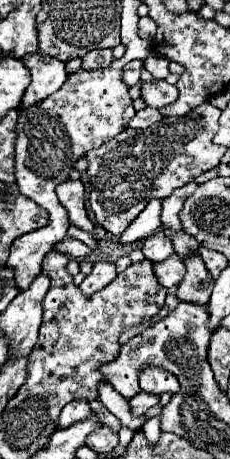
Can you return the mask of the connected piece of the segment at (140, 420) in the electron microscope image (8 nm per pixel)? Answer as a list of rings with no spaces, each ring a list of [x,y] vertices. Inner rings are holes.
[[[102,383],[102,385],[100,385],[100,401],[104,403],[104,407],[106,407],[110,413],[114,413],[114,415],[122,421],[124,427],[132,427],[134,431],[138,431],[138,429],[146,423],[146,417],[144,417],[144,415],[136,417],[136,415],[130,413],[130,403],[128,403],[128,399],[124,399],[120,393],[116,393],[114,387],[108,385],[108,383]]]

